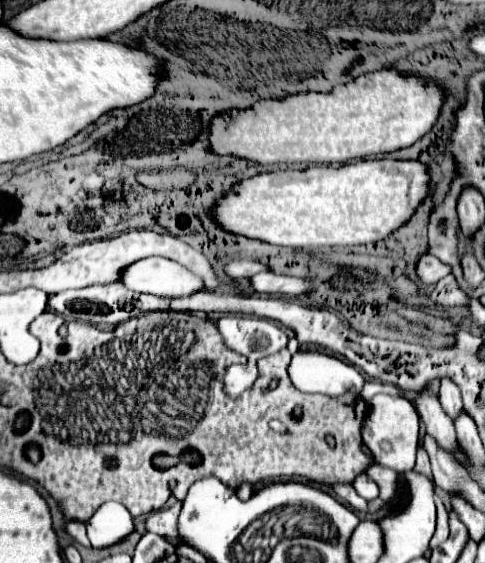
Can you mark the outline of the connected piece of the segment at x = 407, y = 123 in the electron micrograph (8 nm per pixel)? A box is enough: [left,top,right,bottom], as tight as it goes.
[209,71,443,165]

